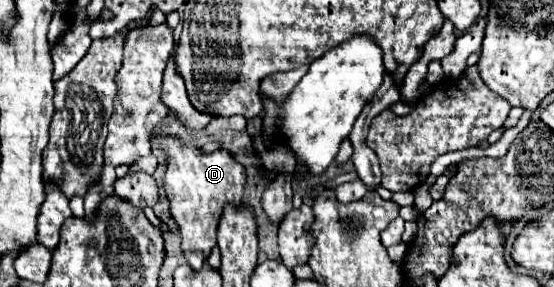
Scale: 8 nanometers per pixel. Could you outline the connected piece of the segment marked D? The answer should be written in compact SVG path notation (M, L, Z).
M171 136L153 138L151 142L159 144L169 156L163 188L171 204L171 216L175 218L181 232L181 250L189 266L193 270L201 270L203 262L217 246L217 226L225 204L241 206L247 178L245 168L227 150L215 150L211 154L205 154L199 148L187 146Z

